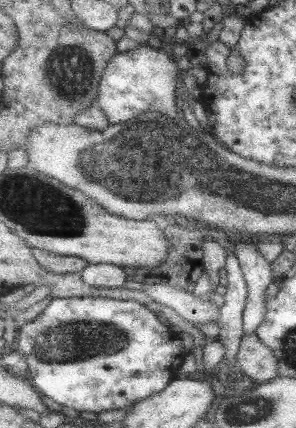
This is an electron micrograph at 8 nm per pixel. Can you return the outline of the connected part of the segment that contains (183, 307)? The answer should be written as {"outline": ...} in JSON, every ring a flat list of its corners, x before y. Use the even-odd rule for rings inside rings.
{"outline":[[164,283,145,285,146,292,158,307,169,306,194,325,206,324,212,320,218,322,220,307,208,298,198,298,189,288,179,289]]}

